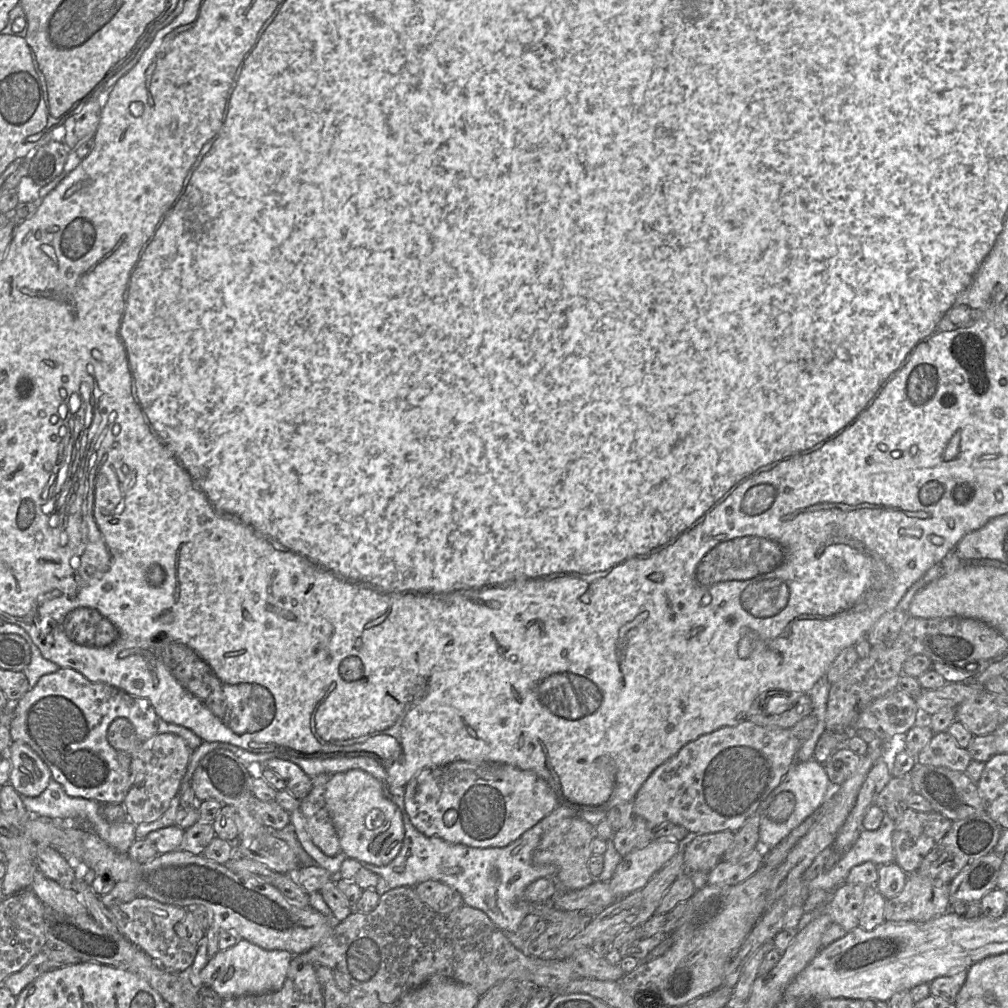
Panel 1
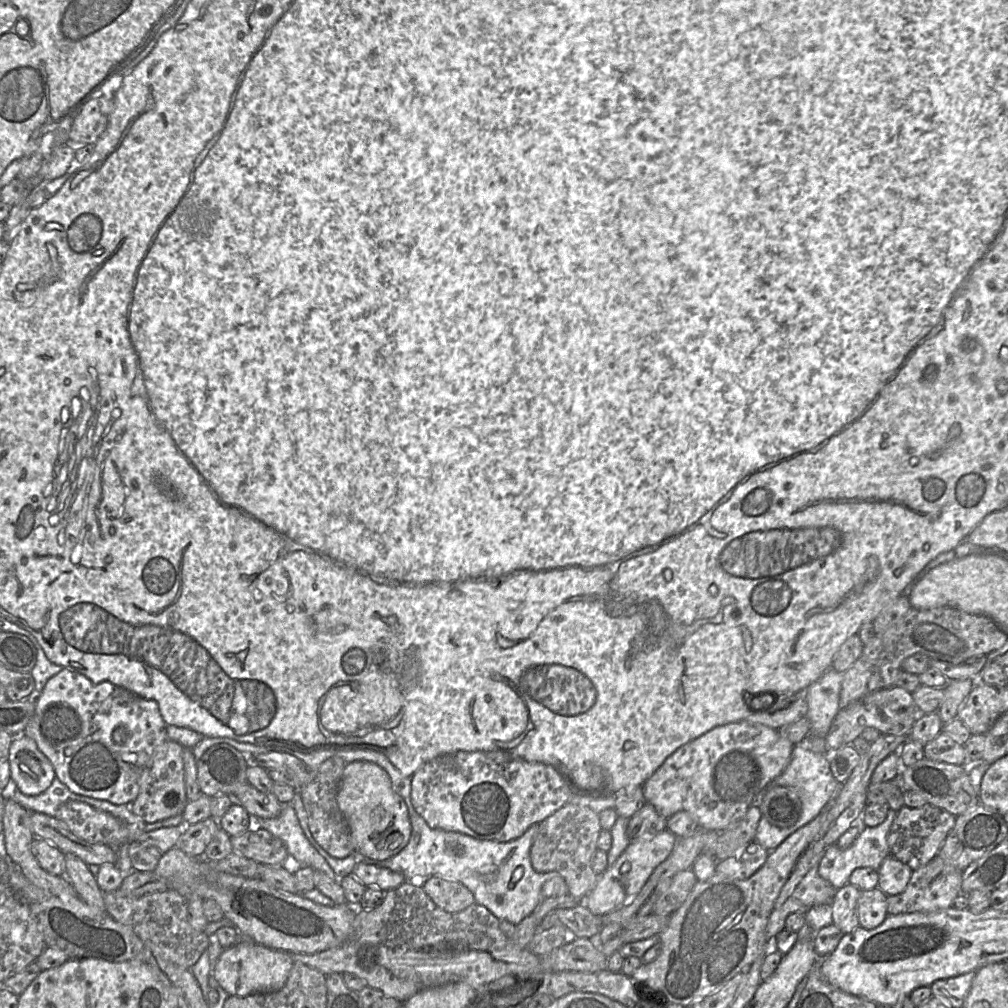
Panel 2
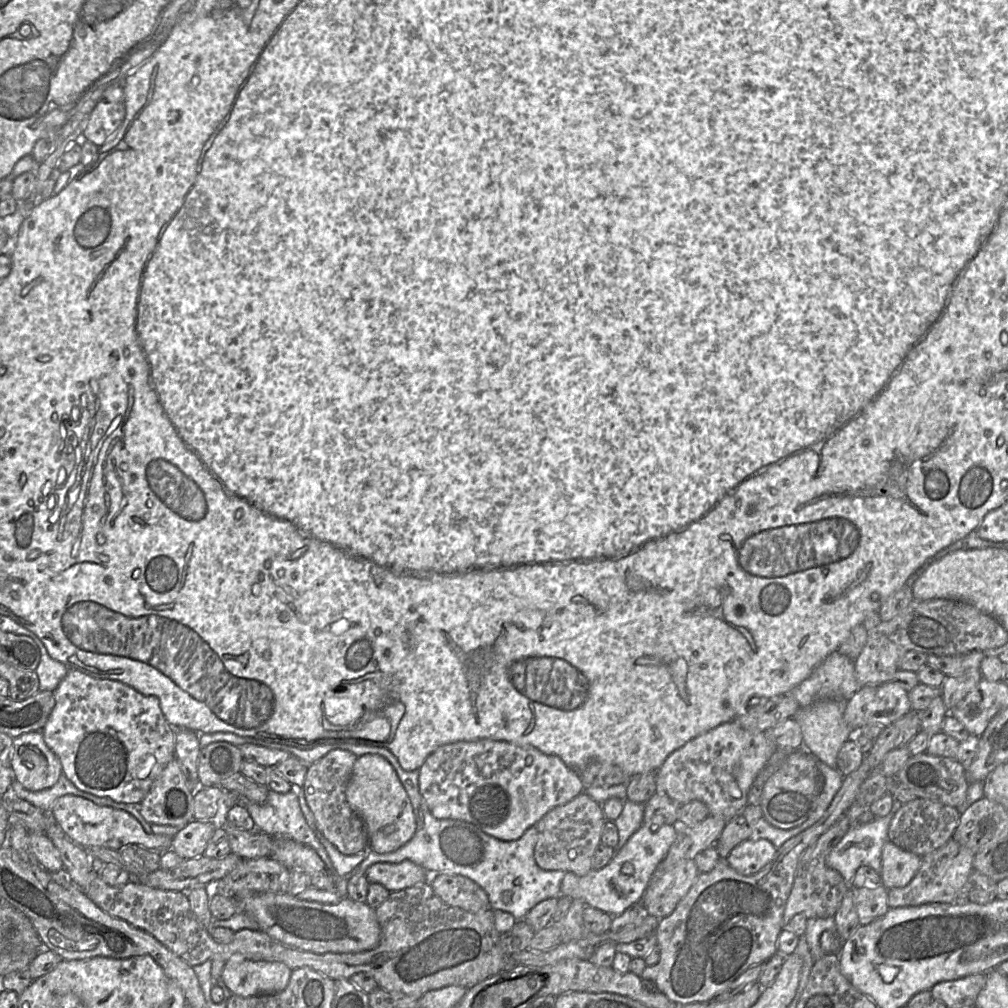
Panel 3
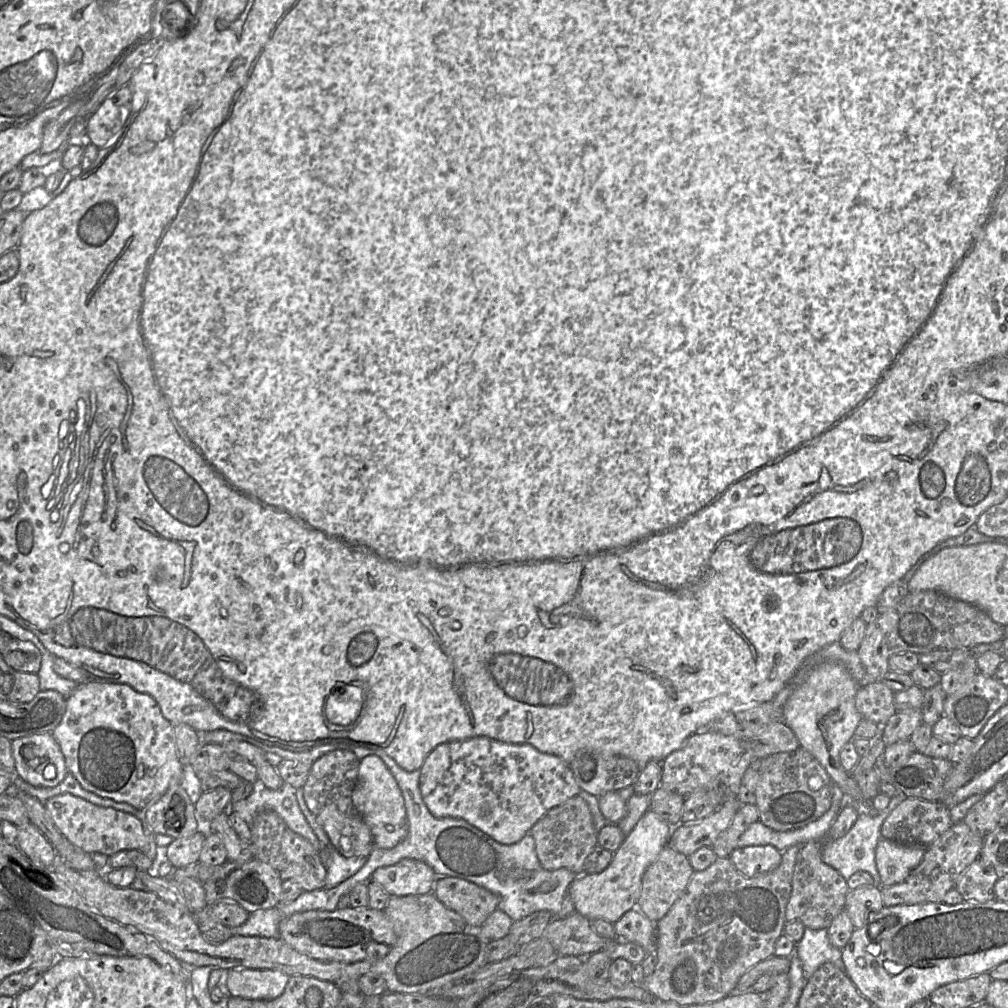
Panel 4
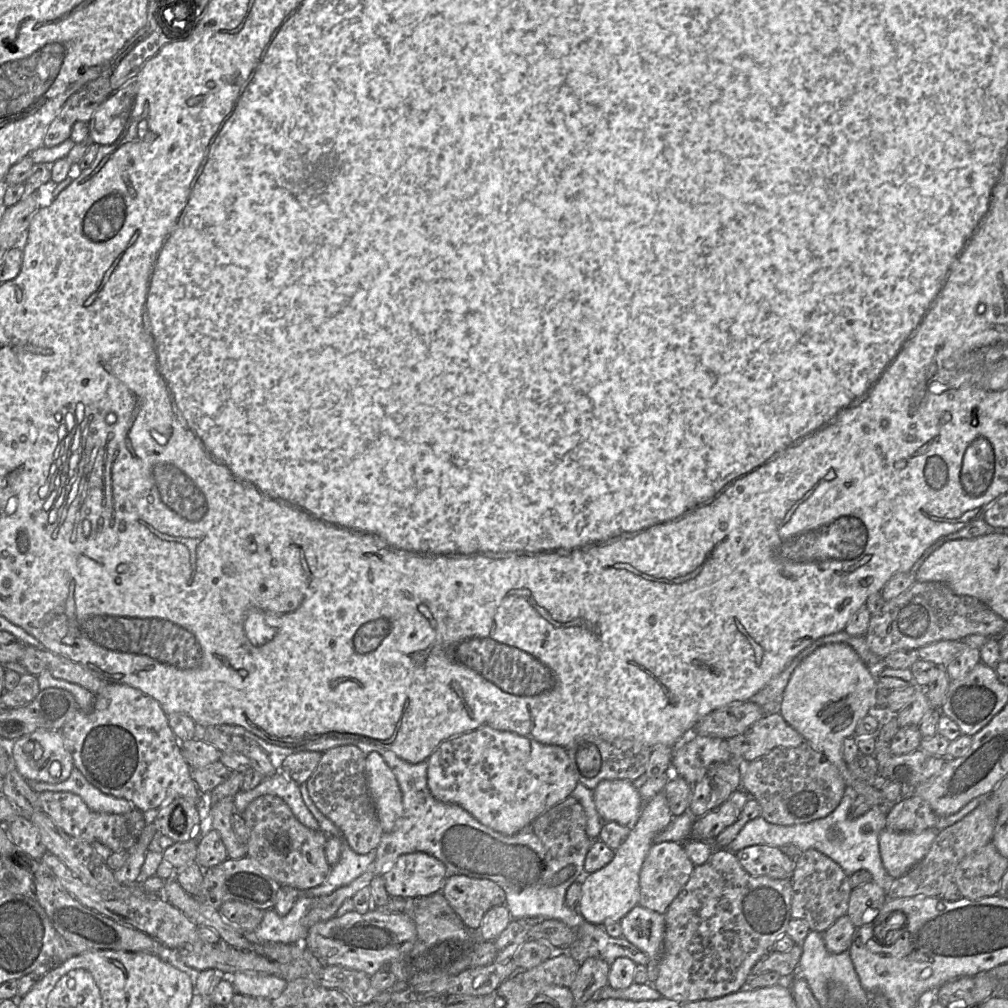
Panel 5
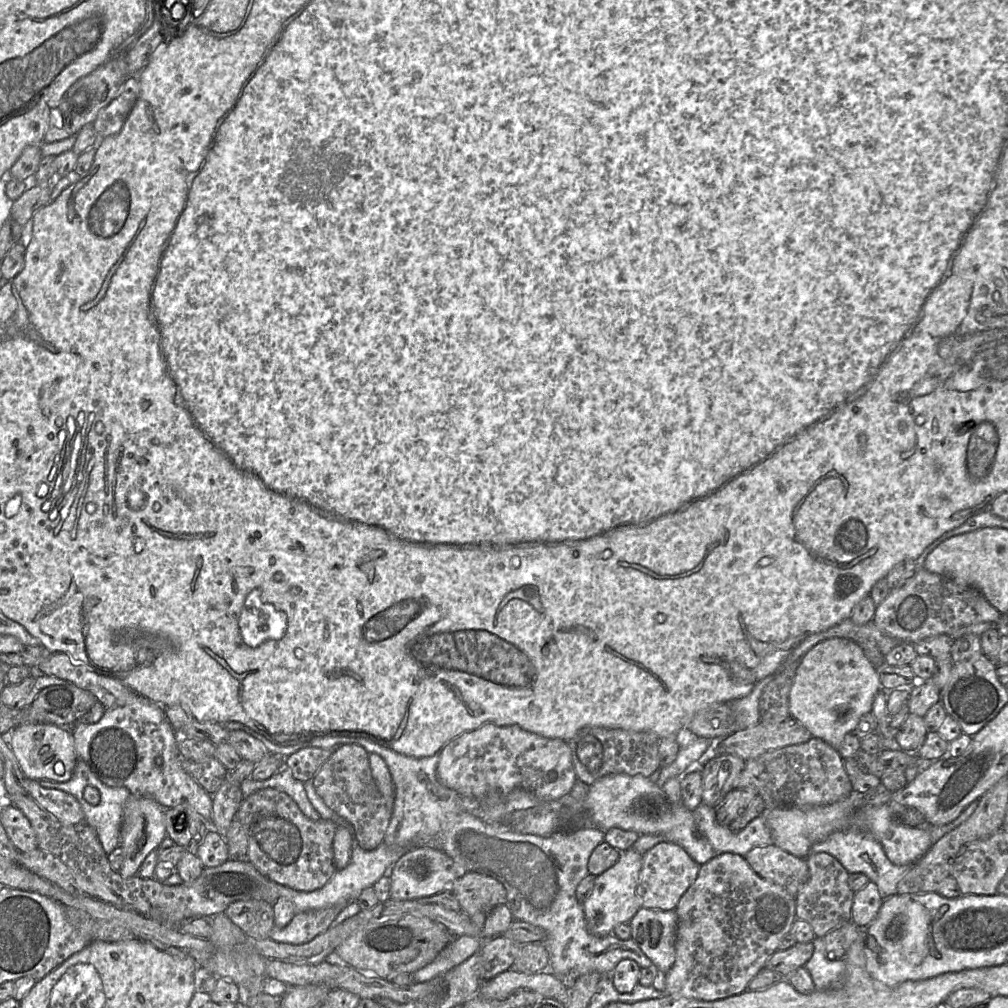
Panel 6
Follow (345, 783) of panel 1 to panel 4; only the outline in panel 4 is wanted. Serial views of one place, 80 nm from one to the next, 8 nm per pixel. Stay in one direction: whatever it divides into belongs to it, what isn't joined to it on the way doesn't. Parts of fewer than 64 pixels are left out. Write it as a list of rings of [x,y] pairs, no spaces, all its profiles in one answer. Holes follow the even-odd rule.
[[[369,755],[361,760],[357,784],[352,793],[352,802],[368,825],[375,848],[393,848],[407,836],[409,821],[402,792],[380,757]]]

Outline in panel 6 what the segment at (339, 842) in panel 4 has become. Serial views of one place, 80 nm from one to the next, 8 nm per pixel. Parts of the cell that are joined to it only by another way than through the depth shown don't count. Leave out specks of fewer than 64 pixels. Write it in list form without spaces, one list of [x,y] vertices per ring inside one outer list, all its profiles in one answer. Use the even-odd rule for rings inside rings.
[[[361,746],[338,747],[322,764],[312,782],[326,806],[348,822],[353,839],[363,850],[372,851],[383,842],[394,798],[384,797],[377,788],[369,765],[369,754]]]

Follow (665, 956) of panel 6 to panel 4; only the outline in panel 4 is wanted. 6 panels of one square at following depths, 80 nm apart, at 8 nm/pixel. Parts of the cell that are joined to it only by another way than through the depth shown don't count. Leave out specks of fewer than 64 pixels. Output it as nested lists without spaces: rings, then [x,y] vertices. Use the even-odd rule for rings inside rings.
[[[637,908],[628,910],[614,923],[616,939],[634,942],[648,952],[655,951],[655,923]]]

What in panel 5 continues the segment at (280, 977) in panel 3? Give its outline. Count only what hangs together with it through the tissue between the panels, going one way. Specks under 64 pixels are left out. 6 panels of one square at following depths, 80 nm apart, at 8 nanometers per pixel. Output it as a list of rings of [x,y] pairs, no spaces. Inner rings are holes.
[[[236,972],[227,978],[231,980],[235,993],[270,999],[278,998],[288,984],[280,977],[248,972]]]

